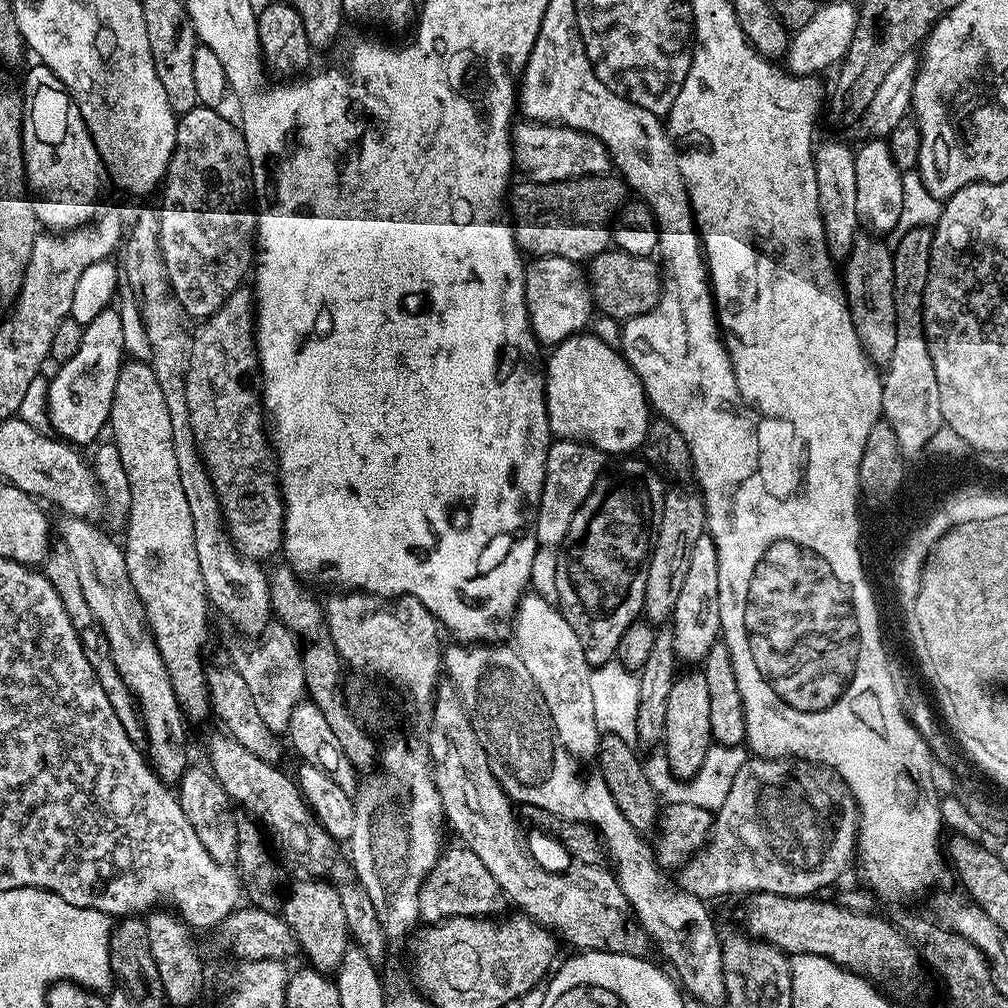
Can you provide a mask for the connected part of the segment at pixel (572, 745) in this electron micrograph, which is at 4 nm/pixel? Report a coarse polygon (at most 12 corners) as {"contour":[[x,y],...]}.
{"contour":[[557,605],[516,607],[514,647],[556,739],[591,761],[602,733],[592,668]]}

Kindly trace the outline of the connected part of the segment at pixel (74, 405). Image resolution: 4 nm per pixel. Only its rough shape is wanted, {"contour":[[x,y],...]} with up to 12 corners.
{"contour":[[119,311],[84,325],[48,381],[48,422],[73,445],[101,439],[125,363]]}

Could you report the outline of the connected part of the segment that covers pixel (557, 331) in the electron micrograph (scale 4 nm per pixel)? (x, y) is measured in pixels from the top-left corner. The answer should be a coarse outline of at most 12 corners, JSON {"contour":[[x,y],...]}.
{"contour":[[525,263],[524,301],[544,346],[581,335],[594,316],[585,269]]}

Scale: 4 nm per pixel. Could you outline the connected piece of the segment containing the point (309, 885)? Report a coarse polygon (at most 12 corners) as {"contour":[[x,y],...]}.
{"contour":[[300,878],[284,921],[316,971],[332,974],[350,937],[338,890]]}

